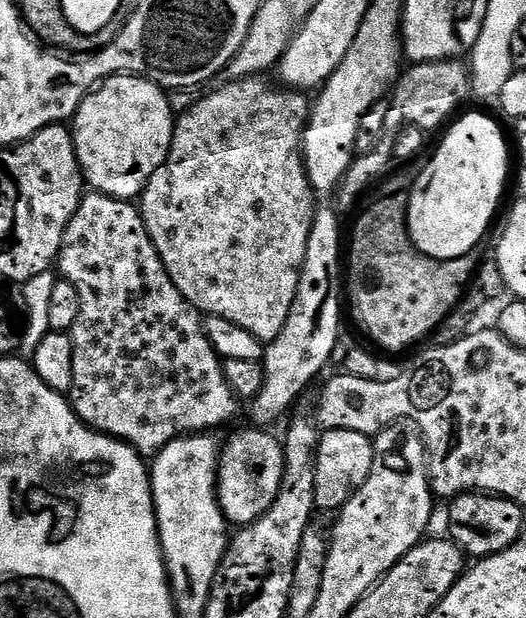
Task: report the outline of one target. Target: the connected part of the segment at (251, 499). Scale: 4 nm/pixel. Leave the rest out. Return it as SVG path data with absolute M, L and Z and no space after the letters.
M266 429L242 431L231 437L220 451L218 461L218 503L227 524L245 525L256 522L276 501L284 477L283 444L274 440Z

